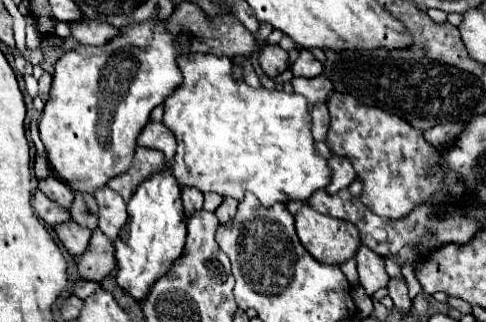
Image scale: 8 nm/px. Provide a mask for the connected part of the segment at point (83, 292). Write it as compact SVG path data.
M77 280L73 286L72 294L77 296L78 298L84 300L87 296L90 296L98 290L100 285L95 282L89 282L87 280Z

